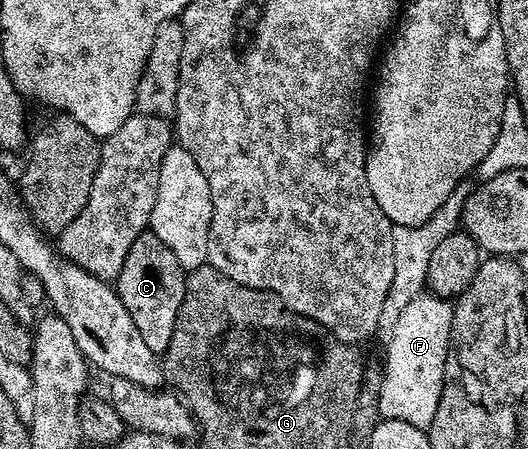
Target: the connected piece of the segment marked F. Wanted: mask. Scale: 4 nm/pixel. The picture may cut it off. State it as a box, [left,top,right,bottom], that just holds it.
[379,291,455,430]

